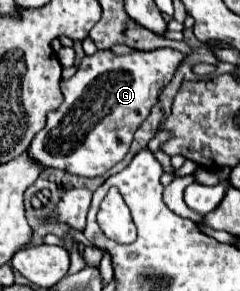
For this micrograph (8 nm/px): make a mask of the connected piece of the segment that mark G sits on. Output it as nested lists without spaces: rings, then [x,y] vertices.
[[[98,51],[90,57],[84,57],[80,61],[80,69],[74,77],[64,79],[60,83],[64,101],[58,109],[50,111],[46,117],[46,125],[42,131],[36,133],[28,153],[30,159],[42,165],[44,169],[62,169],[78,177],[98,177],[104,175],[110,167],[120,163],[132,143],[134,131],[140,127],[140,123],[150,115],[150,109],[156,105],[162,89],[172,81],[176,69],[184,61],[184,53],[178,51],[132,51],[128,55],[114,55],[112,51]]]

